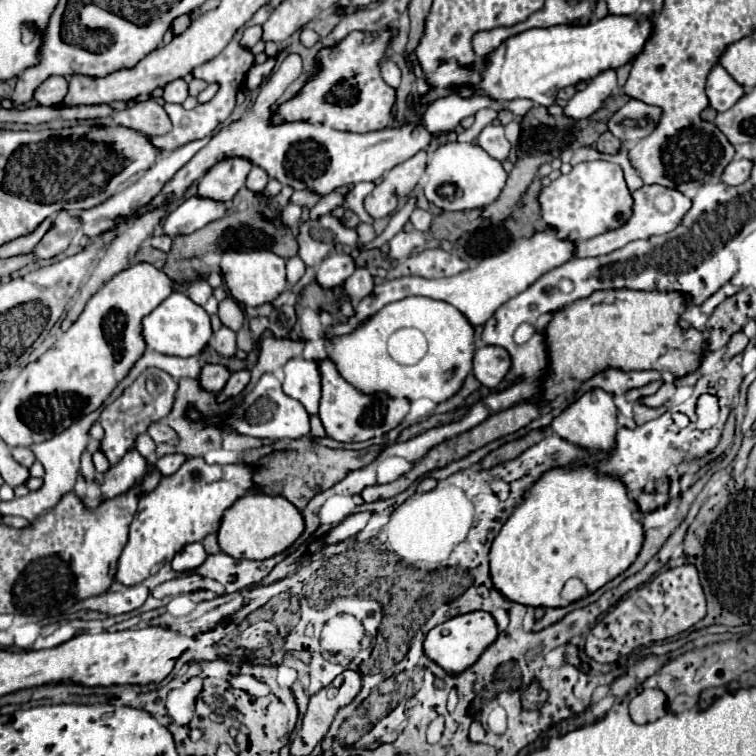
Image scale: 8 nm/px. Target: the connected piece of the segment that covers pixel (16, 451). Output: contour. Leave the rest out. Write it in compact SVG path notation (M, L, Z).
M13 448L11 452L13 452L13 458L15 458L19 464L27 466L27 468L35 462L35 458L33 458L33 450L31 450L31 448Z

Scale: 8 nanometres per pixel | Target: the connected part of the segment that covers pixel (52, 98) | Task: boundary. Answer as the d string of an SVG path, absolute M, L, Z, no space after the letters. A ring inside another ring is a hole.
M49 76L33 94L33 98L41 104L41 106L53 106L63 102L67 94L67 80L61 76Z

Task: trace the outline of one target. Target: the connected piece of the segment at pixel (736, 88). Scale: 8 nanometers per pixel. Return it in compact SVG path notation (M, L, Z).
M715 66L707 78L707 98L711 108L715 108L717 112L729 110L741 96L743 96L743 88L727 74L727 70L723 66Z

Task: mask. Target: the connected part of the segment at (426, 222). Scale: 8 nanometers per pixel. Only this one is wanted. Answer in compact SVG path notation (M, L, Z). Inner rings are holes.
M415 208L413 214L411 214L411 224L413 224L417 230L421 230L421 232L427 232L427 230L429 230L431 220L433 220L431 212L429 212L429 210L423 210L423 208Z

